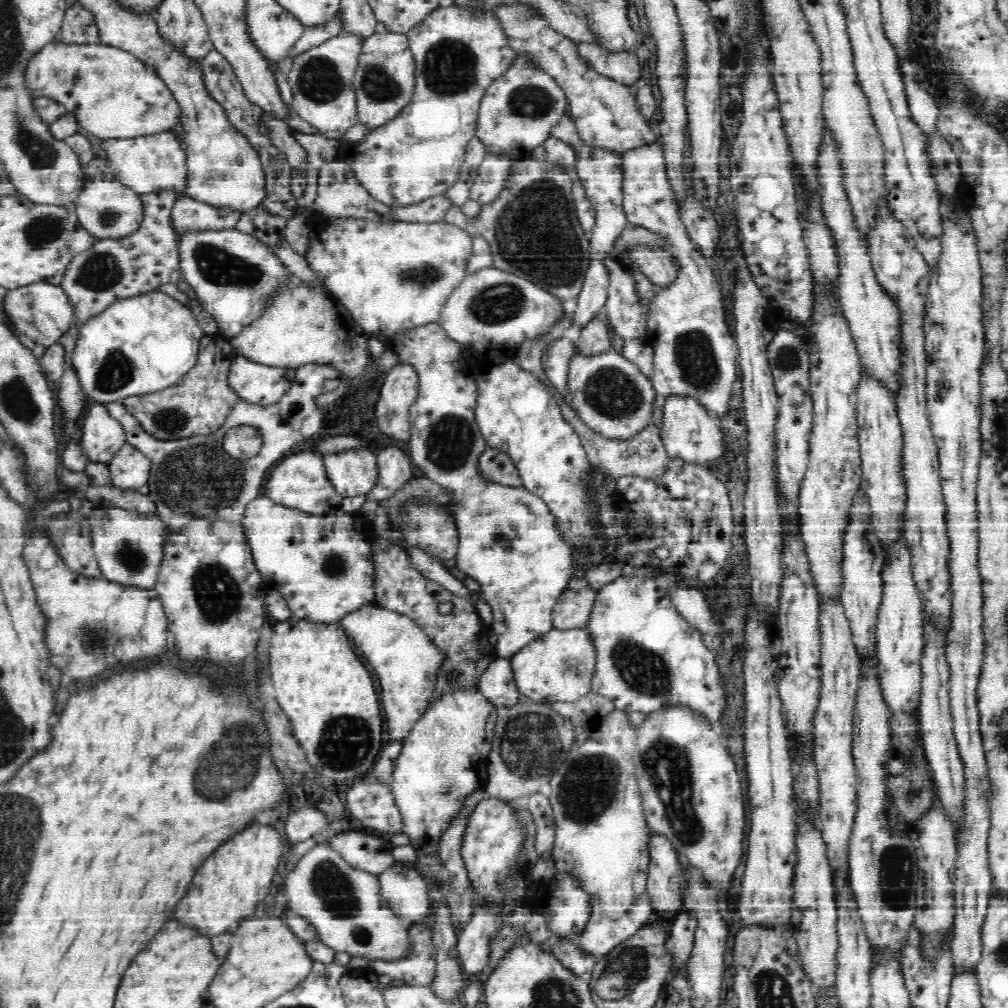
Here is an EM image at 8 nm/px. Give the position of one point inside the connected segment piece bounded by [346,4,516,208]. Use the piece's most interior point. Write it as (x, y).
(419, 155)

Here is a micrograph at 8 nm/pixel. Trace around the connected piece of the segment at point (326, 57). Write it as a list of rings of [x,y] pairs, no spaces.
[[[340,33],[320,46],[293,58],[287,82],[293,94],[292,108],[304,120],[317,128],[316,134],[341,141],[352,127],[358,125],[353,80],[363,41],[360,37]]]

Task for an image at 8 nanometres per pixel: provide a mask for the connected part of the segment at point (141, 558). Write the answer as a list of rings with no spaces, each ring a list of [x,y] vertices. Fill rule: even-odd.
[[[95,507],[86,516],[93,551],[104,578],[123,585],[154,589],[163,559],[164,526],[154,515],[141,515],[121,508]]]

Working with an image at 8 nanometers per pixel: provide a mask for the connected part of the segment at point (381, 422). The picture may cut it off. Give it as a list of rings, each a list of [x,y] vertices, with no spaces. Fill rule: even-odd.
[[[401,362],[387,370],[374,408],[377,426],[382,432],[408,442],[414,430],[409,410],[418,390],[419,376],[412,365]]]

